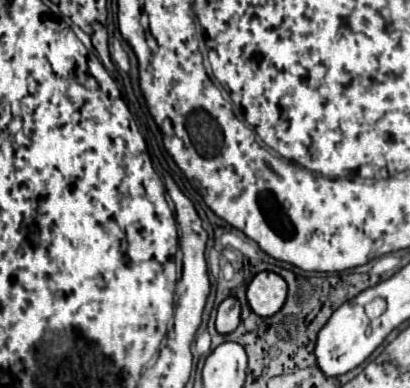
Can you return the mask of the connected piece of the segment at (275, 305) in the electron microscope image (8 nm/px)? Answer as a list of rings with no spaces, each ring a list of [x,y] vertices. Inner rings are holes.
[[[259,272],[247,286],[247,302],[261,318],[273,316],[285,304],[285,296],[287,284],[275,272]]]

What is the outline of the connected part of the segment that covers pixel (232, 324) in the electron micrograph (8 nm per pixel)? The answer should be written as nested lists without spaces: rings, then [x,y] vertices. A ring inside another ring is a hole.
[[[227,298],[217,308],[217,332],[229,334],[241,324],[241,306],[235,298]]]

